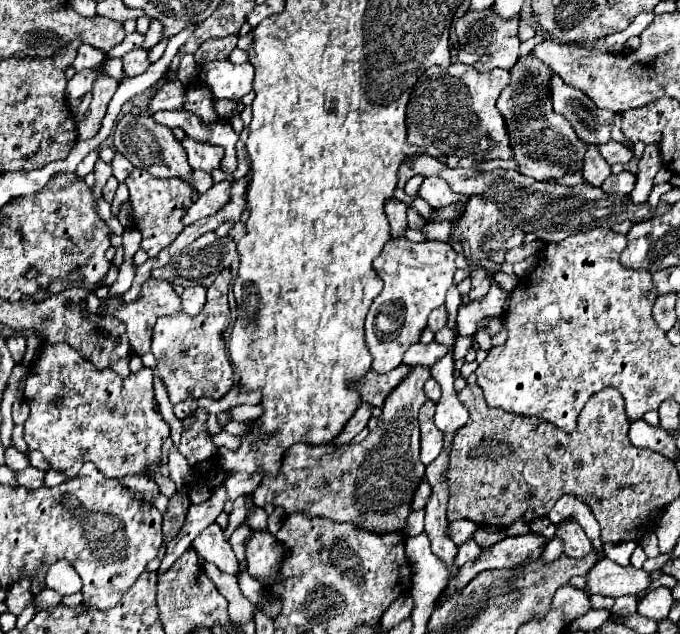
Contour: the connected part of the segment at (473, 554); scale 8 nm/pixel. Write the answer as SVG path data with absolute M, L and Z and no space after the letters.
M470 539L468 543L464 543L464 545L460 545L460 547L458 547L458 557L456 557L456 563L464 565L464 563L468 563L468 561L476 559L480 553L482 553L482 547L480 547L474 539Z

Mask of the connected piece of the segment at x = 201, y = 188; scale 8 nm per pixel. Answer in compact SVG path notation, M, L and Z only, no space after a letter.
M192 169L192 175L196 175L194 185L196 185L198 193L204 193L204 191L208 191L208 189L214 185L210 173L204 173L204 171L196 171L196 169Z

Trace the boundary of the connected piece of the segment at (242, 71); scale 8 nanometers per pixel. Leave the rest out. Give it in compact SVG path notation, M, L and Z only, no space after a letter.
M228 59L210 61L202 65L198 79L212 91L216 99L240 101L240 97L252 91L254 67L250 63L232 65Z

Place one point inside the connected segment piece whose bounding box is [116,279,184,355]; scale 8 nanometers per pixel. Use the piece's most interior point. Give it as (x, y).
(159, 299)

